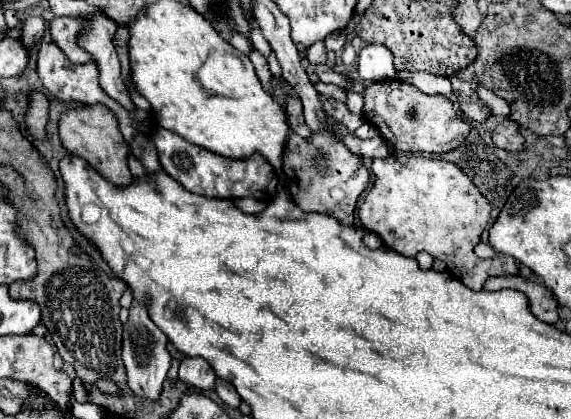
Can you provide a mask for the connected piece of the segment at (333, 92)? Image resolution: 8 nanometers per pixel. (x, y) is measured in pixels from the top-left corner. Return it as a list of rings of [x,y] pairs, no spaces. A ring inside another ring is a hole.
[[[315,82],[315,90],[319,92],[319,94],[323,94],[323,96],[329,96],[329,98],[335,98],[335,100],[339,100],[339,102],[343,102],[343,94],[345,94],[345,90],[343,88],[339,88],[339,86],[333,86],[333,84],[323,84],[323,82]]]

